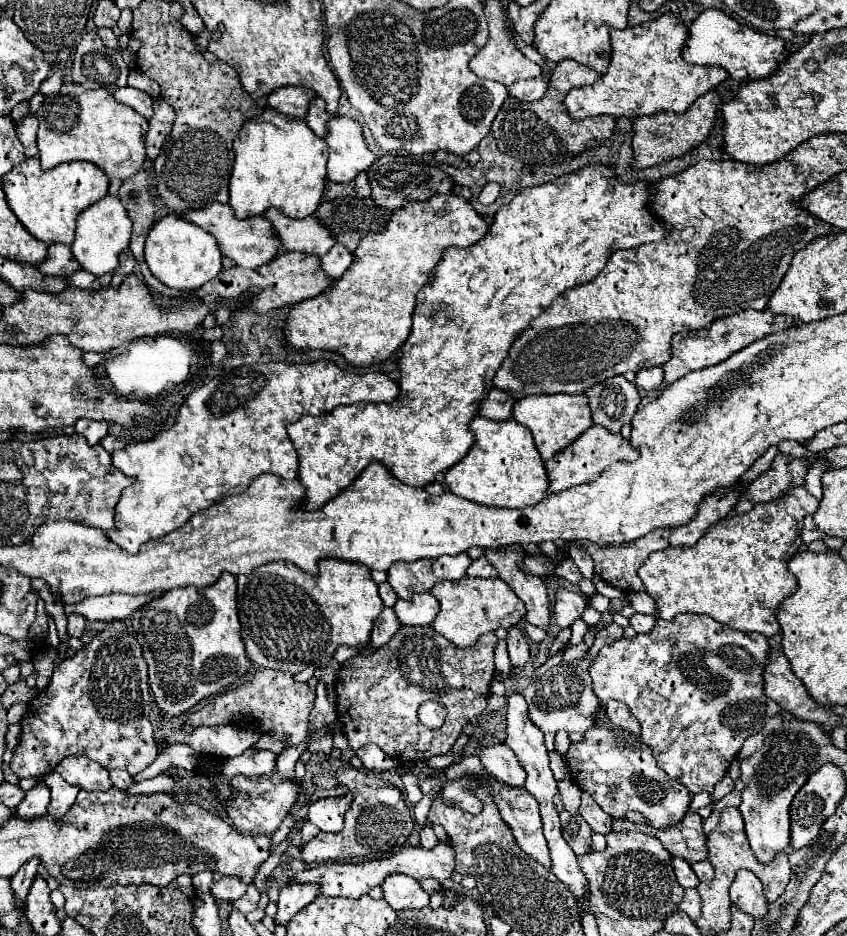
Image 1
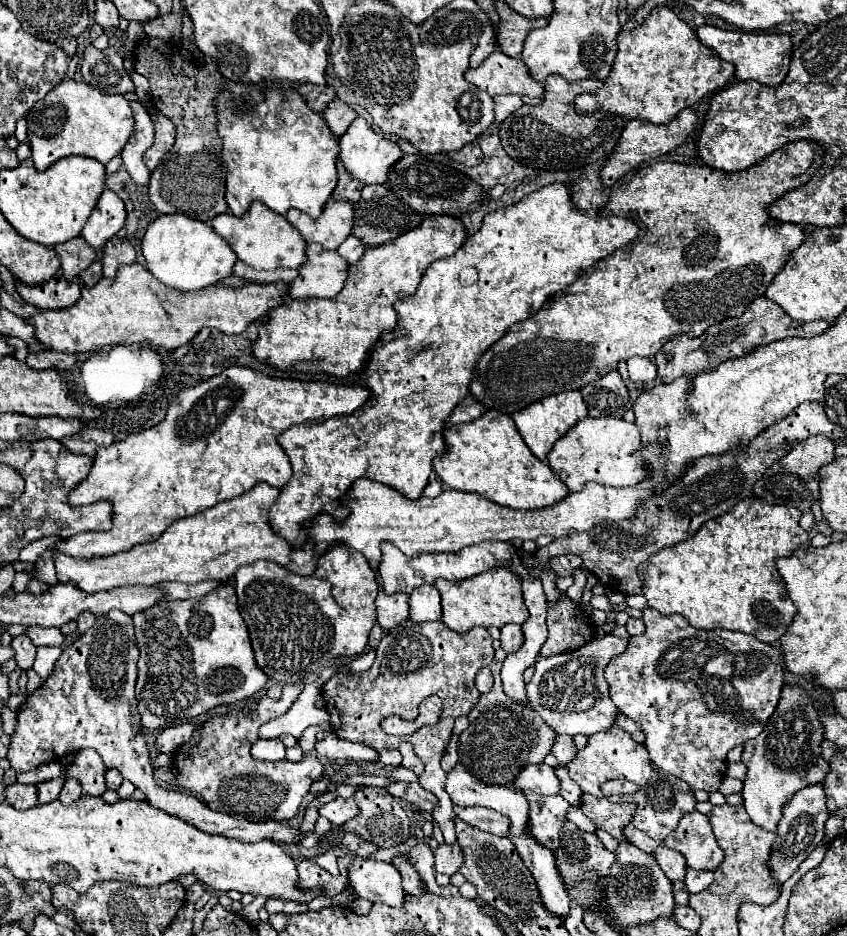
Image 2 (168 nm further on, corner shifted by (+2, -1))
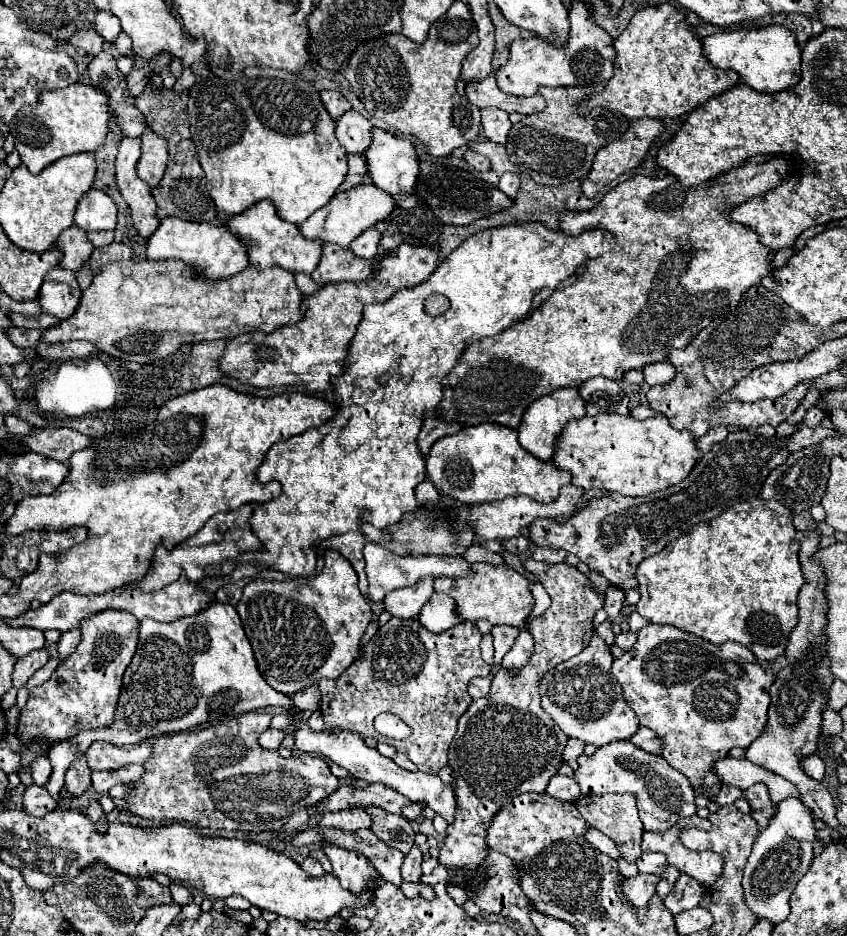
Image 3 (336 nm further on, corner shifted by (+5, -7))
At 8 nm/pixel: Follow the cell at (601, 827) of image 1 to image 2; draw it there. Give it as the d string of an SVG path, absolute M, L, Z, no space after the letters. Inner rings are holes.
M583 794L581 810L589 816L601 830L609 832L615 840L623 842L623 828L631 822L635 808L631 804L615 804L609 798L595 798L591 794Z

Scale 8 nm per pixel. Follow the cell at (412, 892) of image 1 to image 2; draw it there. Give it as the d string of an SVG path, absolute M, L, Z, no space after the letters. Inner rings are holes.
M353 858L347 866L347 876L349 886L361 898L383 902L387 906L401 906L405 900L401 876L389 862L373 858Z

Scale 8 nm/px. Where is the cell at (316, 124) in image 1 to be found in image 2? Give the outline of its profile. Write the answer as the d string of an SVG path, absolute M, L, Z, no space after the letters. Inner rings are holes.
M333 100L327 106L327 110L323 112L323 118L327 120L327 124L335 136L343 136L347 132L349 124L357 118L357 112L349 104L345 104L341 100Z

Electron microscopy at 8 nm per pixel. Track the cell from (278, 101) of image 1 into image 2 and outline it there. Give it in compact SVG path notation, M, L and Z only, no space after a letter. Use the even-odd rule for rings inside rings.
M301 84L299 86L299 94L307 100L307 104L311 106L311 110L321 112L323 108L329 106L331 100L337 98L337 92L331 86L317 86L317 84Z

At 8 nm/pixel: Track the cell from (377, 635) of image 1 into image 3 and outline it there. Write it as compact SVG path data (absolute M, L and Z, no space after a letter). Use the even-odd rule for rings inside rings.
M420 580L420 584L414 584L412 588L402 588L396 592L390 592L384 598L384 610L400 620L416 618L420 608L428 602L428 598L434 594L432 590L434 580Z

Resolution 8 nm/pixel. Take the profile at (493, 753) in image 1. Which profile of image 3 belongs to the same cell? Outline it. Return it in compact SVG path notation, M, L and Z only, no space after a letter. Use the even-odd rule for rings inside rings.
M556 774L556 776L550 778L546 794L552 796L552 798L558 798L558 800L566 800L566 802L570 800L570 802L574 802L574 800L580 798L580 788L578 788L574 778Z

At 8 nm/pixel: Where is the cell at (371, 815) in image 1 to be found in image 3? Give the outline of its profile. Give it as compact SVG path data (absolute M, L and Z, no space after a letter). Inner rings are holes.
M368 806L366 812L372 818L372 832L388 846L394 846L400 852L408 854L414 844L414 830L410 822L400 814L390 814L378 806Z

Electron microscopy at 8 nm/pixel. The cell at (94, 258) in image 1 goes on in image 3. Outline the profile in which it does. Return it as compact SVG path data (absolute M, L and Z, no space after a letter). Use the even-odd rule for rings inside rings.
M92 188L78 204L74 214L74 224L82 228L84 232L102 232L102 230L114 230L118 218L118 208L114 200Z

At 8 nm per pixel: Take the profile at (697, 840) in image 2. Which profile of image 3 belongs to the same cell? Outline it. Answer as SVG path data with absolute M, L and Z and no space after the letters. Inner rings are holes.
M696 814L688 818L682 818L664 836L644 832L640 846L642 846L644 852L662 852L662 854L666 854L668 862L672 866L676 866L680 872L684 872L688 876L694 876L704 886L710 886L710 884L716 882L716 878L722 872L722 858L716 852L688 850L680 842L680 830L686 828L686 826L696 826L696 828L708 830L711 828L711 822L706 818L700 818Z

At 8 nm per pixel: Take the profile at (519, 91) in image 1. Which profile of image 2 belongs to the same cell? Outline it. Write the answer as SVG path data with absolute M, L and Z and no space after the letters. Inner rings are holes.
M503 94L503 96L497 96L495 98L495 120L497 122L503 122L507 116L511 116L517 108L521 108L523 102L521 102L521 96L517 94Z

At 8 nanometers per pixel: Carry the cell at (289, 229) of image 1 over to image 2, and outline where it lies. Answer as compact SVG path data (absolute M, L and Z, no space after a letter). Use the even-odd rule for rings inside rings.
M329 198L319 218L309 218L301 210L289 210L285 216L303 234L305 242L317 242L327 250L337 250L351 234L353 202Z

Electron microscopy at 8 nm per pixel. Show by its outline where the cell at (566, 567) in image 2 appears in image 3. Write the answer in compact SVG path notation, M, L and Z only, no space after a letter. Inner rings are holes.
M534 548L532 558L538 562L546 562L546 564L560 564L564 562L568 556L568 552L564 550L552 550L552 548Z

